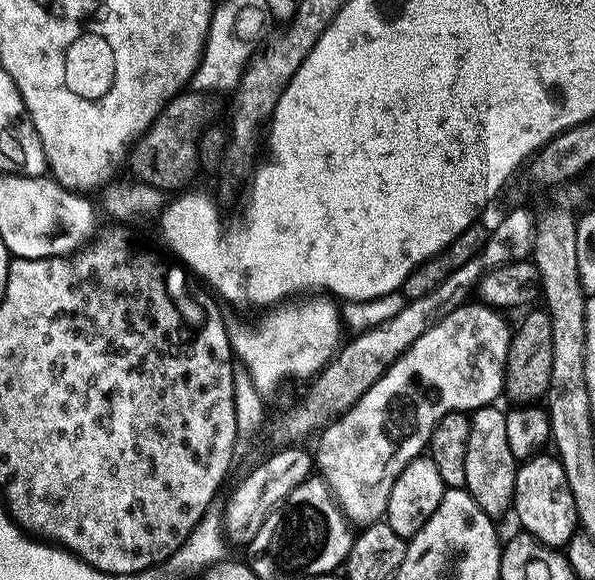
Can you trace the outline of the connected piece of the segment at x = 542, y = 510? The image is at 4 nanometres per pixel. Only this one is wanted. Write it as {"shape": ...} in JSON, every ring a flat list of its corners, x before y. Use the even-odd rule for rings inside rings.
{"shape":[[540,454,524,460,515,469,515,499,513,516,519,519,518,527,537,538,545,547,566,549,579,528,577,506,573,506,573,490,569,490,569,478,554,455]]}

